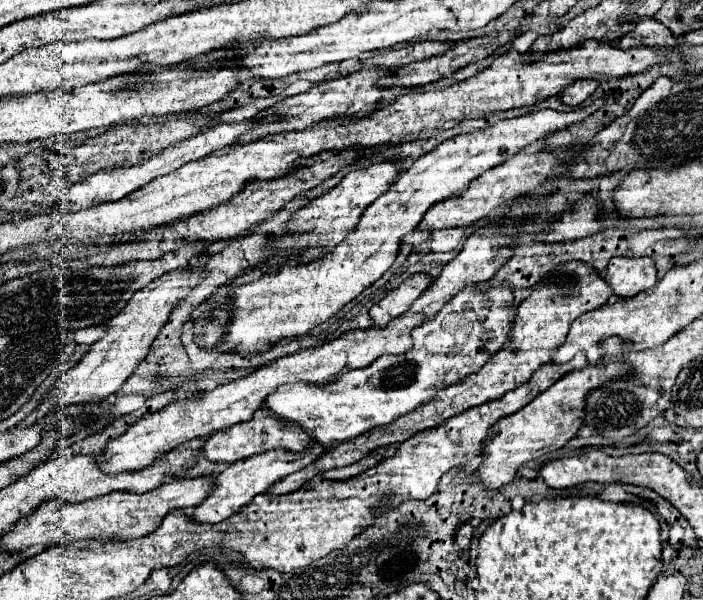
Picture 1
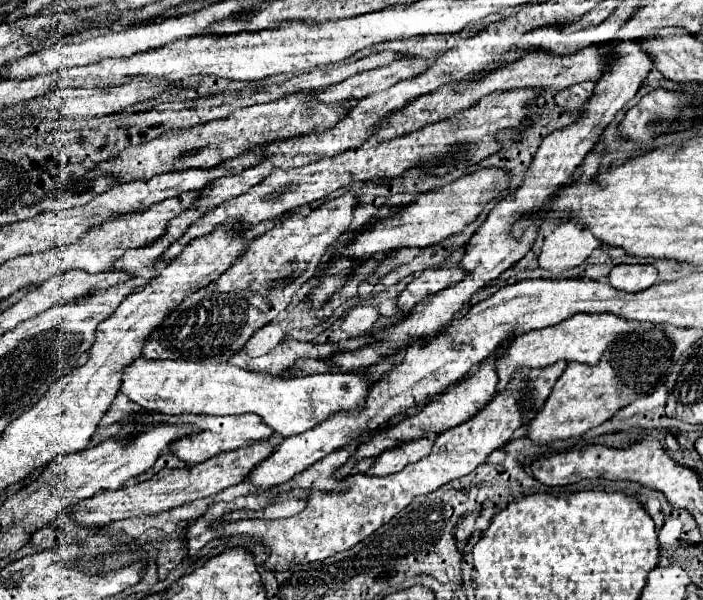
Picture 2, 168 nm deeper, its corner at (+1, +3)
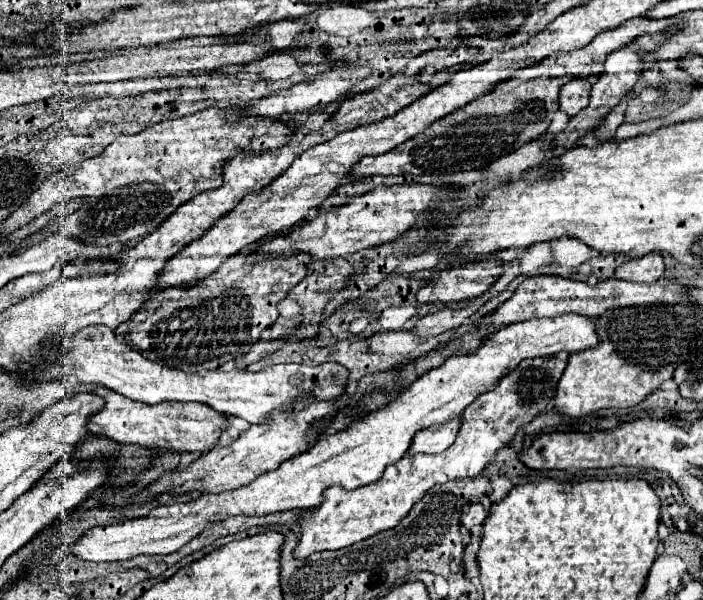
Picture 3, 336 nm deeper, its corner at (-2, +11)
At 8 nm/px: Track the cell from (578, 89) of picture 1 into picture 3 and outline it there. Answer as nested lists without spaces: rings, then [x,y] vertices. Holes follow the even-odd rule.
[[[584,78],[564,84],[560,90],[560,110],[566,112],[568,116],[576,116],[580,110],[588,106],[590,90],[592,90],[592,84]]]

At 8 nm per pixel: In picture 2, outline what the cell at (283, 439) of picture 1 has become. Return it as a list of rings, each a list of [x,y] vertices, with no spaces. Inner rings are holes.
[[[157,414],[157,420],[161,420],[161,422],[191,422],[191,424],[199,426],[203,430],[197,436],[187,436],[187,438],[177,440],[169,448],[173,454],[177,454],[187,464],[205,462],[205,460],[221,454],[221,452],[231,452],[231,450],[247,448],[249,444],[263,442],[263,440],[269,440],[273,436],[273,430],[269,426],[265,426],[261,416],[257,416],[257,414],[239,414],[239,416],[197,416],[197,414],[165,416],[165,414]]]

